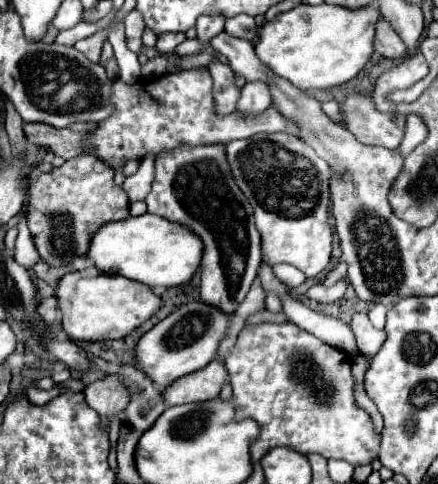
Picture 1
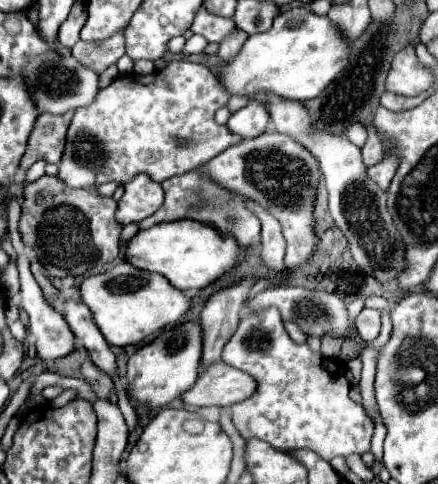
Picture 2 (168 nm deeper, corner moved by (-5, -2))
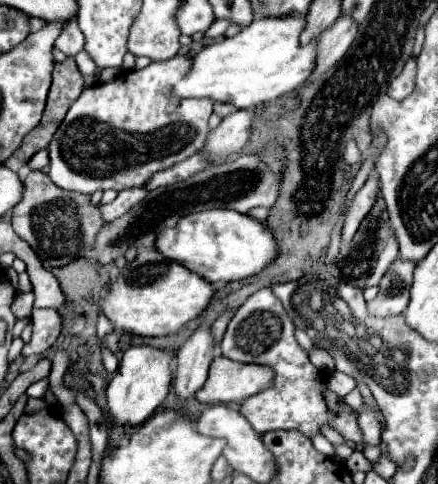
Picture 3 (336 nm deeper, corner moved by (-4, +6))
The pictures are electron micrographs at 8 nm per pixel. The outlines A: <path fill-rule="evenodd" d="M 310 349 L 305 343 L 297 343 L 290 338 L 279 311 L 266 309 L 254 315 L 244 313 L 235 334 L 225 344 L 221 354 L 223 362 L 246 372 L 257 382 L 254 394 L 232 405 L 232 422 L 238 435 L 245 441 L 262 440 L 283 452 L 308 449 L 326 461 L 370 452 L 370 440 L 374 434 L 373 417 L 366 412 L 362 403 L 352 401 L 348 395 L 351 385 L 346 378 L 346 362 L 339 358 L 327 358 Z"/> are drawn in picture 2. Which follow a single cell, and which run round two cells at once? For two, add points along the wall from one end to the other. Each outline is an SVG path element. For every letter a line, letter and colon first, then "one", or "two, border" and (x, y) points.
A: one

